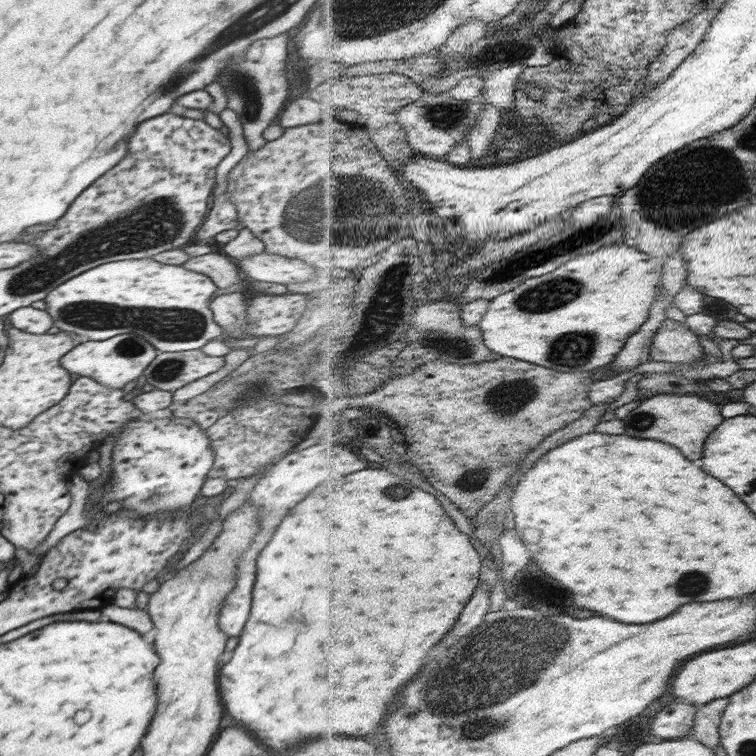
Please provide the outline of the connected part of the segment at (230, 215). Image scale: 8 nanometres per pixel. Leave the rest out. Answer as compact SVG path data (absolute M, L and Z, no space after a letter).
M222 194L218 198L214 197L213 203L212 209L205 217L206 222L203 222L200 230L196 232L196 242L200 244L211 244L216 234L234 228L237 223L236 208L226 194Z

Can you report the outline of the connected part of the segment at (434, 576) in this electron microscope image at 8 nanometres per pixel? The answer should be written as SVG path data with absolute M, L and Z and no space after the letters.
M378 468L362 469L340 482L328 482L308 494L300 504L296 504L288 516L284 516L284 524L280 524L272 536L272 540L264 546L258 556L258 572L256 584L252 592L252 612L250 620L244 626L238 648L234 650L228 662L222 662L218 674L220 698L226 712L238 720L246 730L266 745L273 752L304 742L308 738L316 738L322 734L348 734L348 736L366 736L372 734L384 720L390 710L390 702L398 696L400 688L410 684L424 664L435 658L446 656L448 647L436 646L449 636L450 630L460 620L464 608L470 604L476 588L479 588L482 576L482 556L474 546L472 538L464 534L454 518L446 512L442 502L416 486L412 480L395 470Z

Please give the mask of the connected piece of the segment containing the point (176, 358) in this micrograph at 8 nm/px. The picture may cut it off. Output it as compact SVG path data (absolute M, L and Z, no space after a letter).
M202 349L160 353L145 369L146 382L156 389L174 392L224 366L224 357L212 357Z

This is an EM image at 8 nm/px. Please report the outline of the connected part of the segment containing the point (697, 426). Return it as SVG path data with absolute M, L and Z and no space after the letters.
M674 394L654 395L653 397L643 398L641 405L638 405L627 417L628 434L636 436L636 438L656 438L656 440L664 440L670 444L676 444L678 448L684 448L686 456L692 456L692 460L704 458L704 450L706 450L706 442L710 438L710 434L714 432L714 428L718 428L726 418L722 414L722 408L718 404L714 404L710 400L694 395L674 396Z

